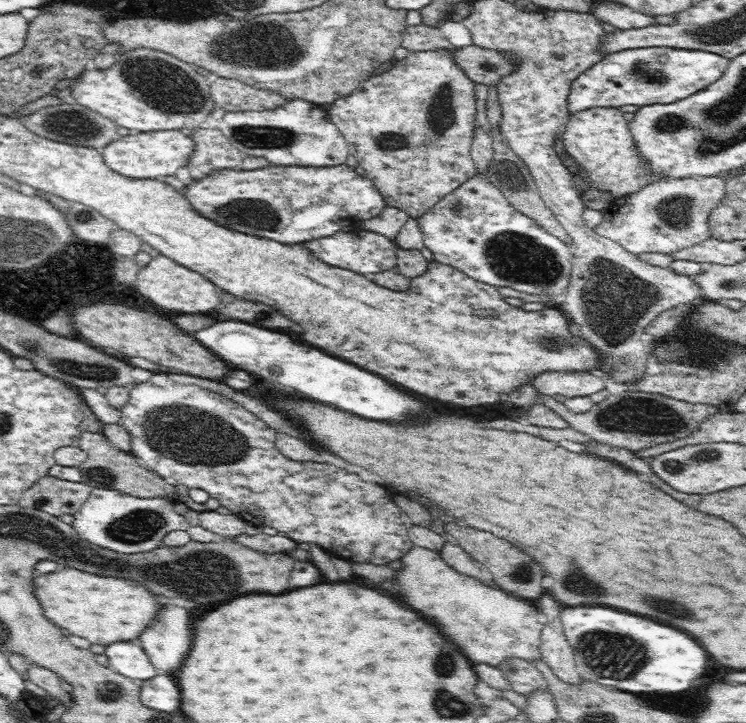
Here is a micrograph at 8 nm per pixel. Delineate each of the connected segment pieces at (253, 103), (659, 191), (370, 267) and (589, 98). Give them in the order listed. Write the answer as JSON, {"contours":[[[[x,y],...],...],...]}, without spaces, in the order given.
{"contours":[[[[219,77],[216,82],[210,84],[209,93],[215,105],[222,106],[225,111],[270,111],[276,107],[282,107],[286,104],[286,98],[280,93],[259,89],[252,85],[242,83],[235,79],[228,79],[225,77]]],[[[716,176],[664,179],[652,182],[635,194],[610,201],[603,211],[604,218],[594,229],[632,254],[678,252],[709,239],[709,216],[727,191],[726,179]]],[[[361,229],[359,232],[338,231],[332,236],[321,236],[319,239],[309,240],[303,246],[313,258],[320,259],[320,262],[330,267],[341,268],[341,270],[354,271],[358,275],[375,275],[396,268],[398,246],[395,241],[366,229]]],[[[640,48],[627,51],[611,52],[604,55],[602,60],[593,64],[581,76],[572,82],[568,100],[565,101],[565,110],[572,116],[577,112],[594,107],[620,108],[624,104],[632,106],[650,106],[654,104],[670,104],[673,101],[682,100],[692,96],[692,93],[704,90],[709,84],[717,82],[729,66],[729,59],[706,51],[676,50],[674,48]]]]}

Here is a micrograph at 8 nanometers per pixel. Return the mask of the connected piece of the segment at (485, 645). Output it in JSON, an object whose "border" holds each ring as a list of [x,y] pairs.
{"border":[[[417,545],[402,557],[404,570],[392,582],[394,592],[406,594],[404,600],[414,610],[434,620],[440,630],[462,648],[472,664],[498,666],[508,658],[534,663],[540,656],[540,636],[545,624],[536,620],[538,608],[526,599],[507,593],[500,586],[486,586],[474,577],[456,572],[438,551]]]}

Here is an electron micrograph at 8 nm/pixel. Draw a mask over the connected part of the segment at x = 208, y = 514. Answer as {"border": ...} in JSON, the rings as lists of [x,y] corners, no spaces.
{"border":[[[205,511],[200,513],[200,525],[216,535],[228,538],[239,534],[260,534],[262,528],[244,521],[234,514],[218,514],[216,511]]]}

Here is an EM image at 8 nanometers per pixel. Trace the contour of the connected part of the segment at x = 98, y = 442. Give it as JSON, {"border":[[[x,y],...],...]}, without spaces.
{"border":[[[81,432],[78,445],[85,452],[85,461],[78,466],[85,477],[84,483],[92,489],[112,489],[136,497],[162,497],[177,502],[176,488],[172,482],[138,464],[137,458],[108,442],[103,433]]]}

